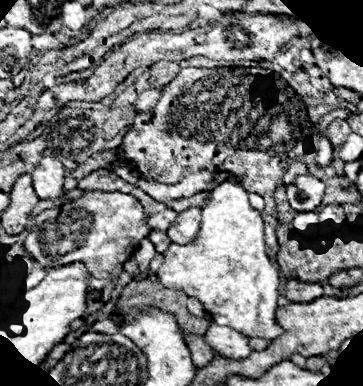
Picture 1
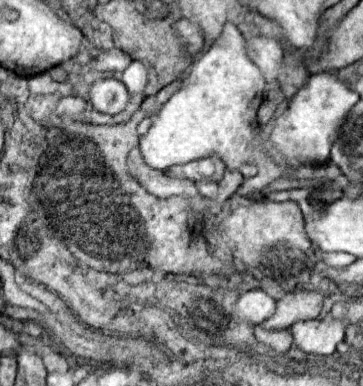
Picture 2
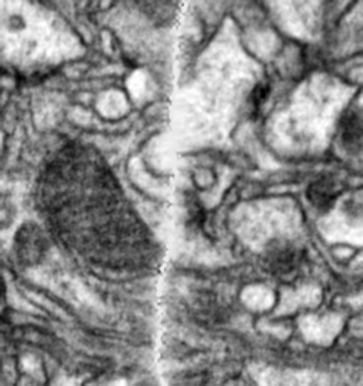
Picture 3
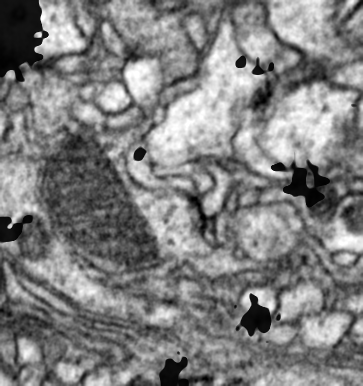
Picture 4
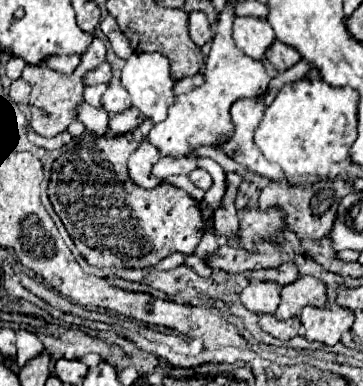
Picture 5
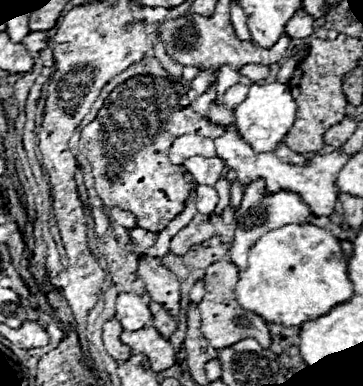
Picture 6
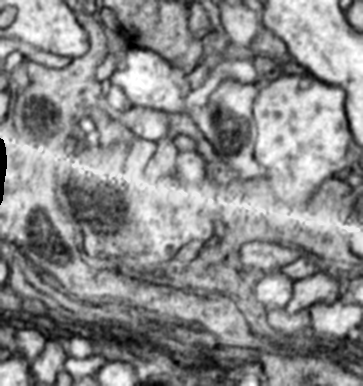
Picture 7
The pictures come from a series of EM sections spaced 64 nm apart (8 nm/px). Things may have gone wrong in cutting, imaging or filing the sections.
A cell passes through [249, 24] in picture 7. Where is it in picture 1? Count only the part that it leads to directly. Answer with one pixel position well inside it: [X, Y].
[228, 343]

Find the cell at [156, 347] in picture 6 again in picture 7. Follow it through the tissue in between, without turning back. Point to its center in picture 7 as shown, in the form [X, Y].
[319, 288]

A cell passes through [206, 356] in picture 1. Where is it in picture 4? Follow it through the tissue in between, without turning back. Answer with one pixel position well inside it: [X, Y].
[289, 60]

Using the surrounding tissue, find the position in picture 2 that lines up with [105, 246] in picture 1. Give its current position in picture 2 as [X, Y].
[270, 221]

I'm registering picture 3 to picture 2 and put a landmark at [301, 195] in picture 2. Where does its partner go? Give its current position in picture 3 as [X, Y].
[301, 188]

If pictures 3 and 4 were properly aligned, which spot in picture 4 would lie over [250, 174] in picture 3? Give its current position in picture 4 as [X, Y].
[250, 181]

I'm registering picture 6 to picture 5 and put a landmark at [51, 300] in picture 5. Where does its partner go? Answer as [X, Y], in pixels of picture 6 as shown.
[26, 128]

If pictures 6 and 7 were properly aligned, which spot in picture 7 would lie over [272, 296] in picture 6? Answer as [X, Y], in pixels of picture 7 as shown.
[308, 160]

